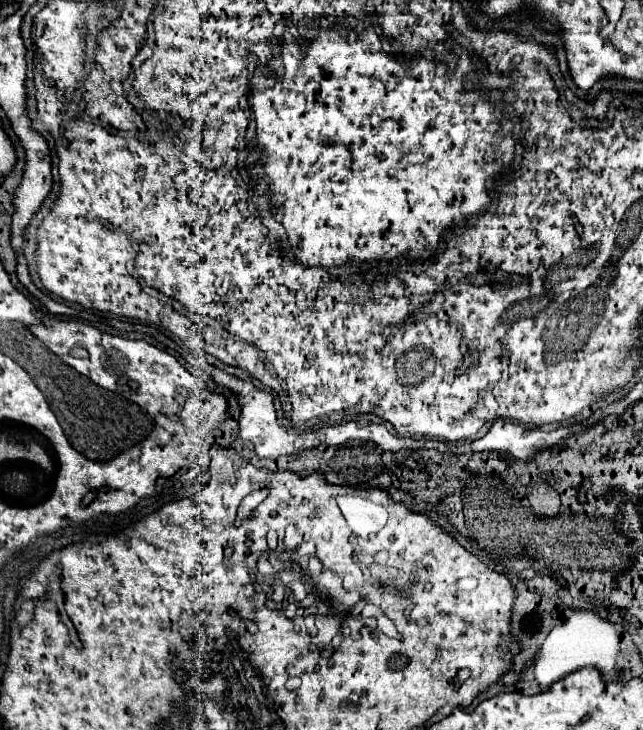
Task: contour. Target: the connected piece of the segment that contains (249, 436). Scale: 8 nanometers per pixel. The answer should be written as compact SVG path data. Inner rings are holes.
M196 360L192 364L202 368L214 380L214 384L226 386L230 392L234 392L238 396L238 404L240 404L240 438L242 440L250 440L254 444L254 450L256 450L258 458L272 458L272 460L276 460L282 454L298 454L300 450L314 448L314 446L320 444L320 438L314 432L308 432L306 438L304 438L304 434L292 434L288 430L282 430L282 426L278 424L278 418L276 418L272 396L268 392L256 388L252 382L238 380L238 378L234 378L234 376L214 368L214 366L210 366L204 360Z

